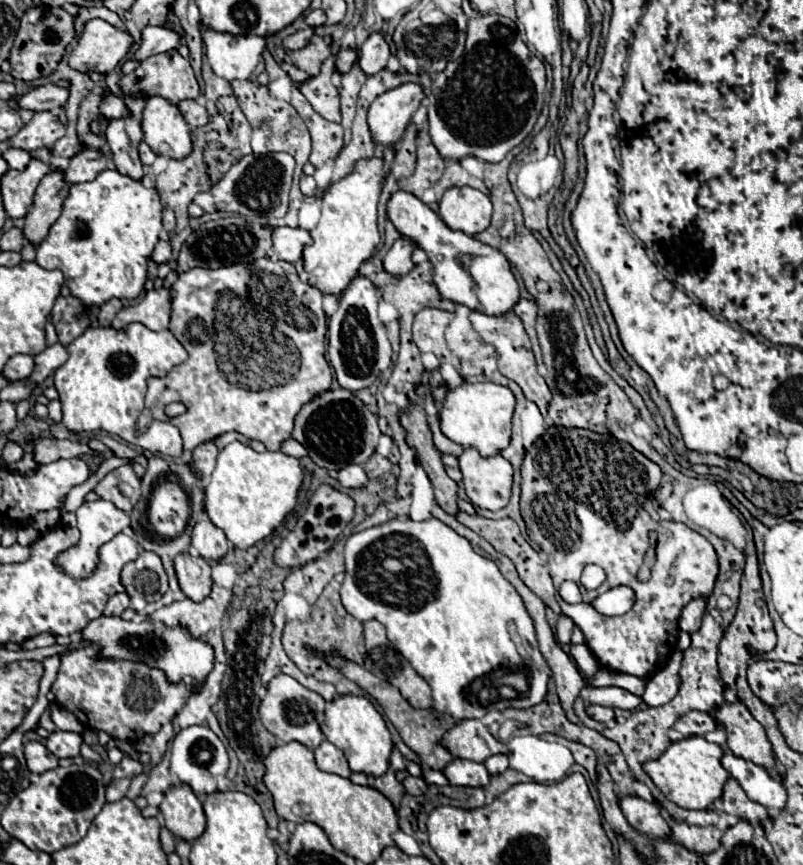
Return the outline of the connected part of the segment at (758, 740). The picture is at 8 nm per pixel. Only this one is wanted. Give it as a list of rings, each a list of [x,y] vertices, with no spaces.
[[[741,701],[725,703],[717,709],[715,717],[727,729],[727,747],[733,751],[733,755],[763,767],[771,777],[781,777],[773,757],[771,741],[767,739],[763,725]]]

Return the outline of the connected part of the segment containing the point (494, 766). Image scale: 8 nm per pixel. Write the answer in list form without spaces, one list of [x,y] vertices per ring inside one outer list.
[[[499,753],[499,755],[491,755],[487,761],[485,761],[485,767],[491,775],[499,775],[499,771],[505,771],[509,767],[507,763],[507,755]]]

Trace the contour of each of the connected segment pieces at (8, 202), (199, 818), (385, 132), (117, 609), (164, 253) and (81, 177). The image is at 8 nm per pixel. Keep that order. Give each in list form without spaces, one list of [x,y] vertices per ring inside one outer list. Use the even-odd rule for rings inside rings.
[[[31,159],[25,171],[13,171],[9,169],[1,179],[1,193],[3,193],[3,205],[11,219],[21,219],[29,211],[33,203],[35,189],[39,181],[49,173],[49,165],[43,161]]]
[[[177,783],[165,791],[161,803],[161,813],[165,817],[165,827],[181,839],[193,841],[205,831],[205,813],[197,795],[189,785]]]
[[[403,83],[381,93],[371,103],[367,117],[375,141],[383,147],[395,147],[395,143],[403,139],[405,127],[411,115],[419,109],[423,97],[425,93],[419,83]]]
[[[115,593],[107,605],[105,605],[105,615],[121,615],[129,607],[129,595],[127,593]]]
[[[159,241],[159,243],[155,245],[155,251],[153,251],[151,259],[153,259],[155,263],[167,263],[167,261],[171,259],[171,245],[169,245],[167,241]]]
[[[81,149],[75,157],[69,159],[67,169],[63,169],[63,179],[67,183],[91,181],[99,171],[105,171],[107,167],[111,167],[111,153]]]

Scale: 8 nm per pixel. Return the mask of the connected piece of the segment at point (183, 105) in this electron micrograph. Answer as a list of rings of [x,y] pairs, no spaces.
[[[181,101],[177,107],[179,107],[179,111],[181,111],[181,115],[189,127],[207,125],[207,121],[209,121],[207,109],[199,101]]]

